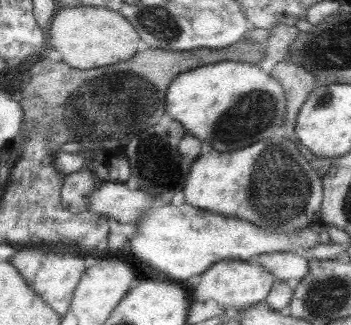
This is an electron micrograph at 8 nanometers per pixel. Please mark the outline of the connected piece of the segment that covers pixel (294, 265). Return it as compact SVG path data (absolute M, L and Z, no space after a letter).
M275 252L258 255L256 263L262 265L276 279L301 281L308 272L308 257L302 252Z

